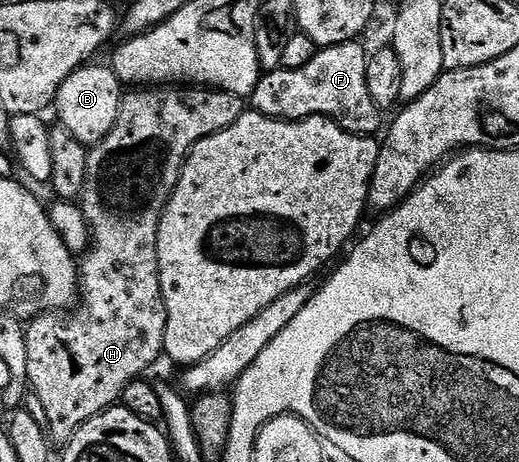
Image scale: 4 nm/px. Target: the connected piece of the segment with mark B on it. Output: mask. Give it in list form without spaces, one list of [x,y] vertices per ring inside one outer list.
[[[87,64],[68,76],[68,80],[64,80],[64,84],[58,89],[56,99],[57,121],[60,126],[87,148],[93,148],[104,141],[118,124],[124,97],[124,84],[116,77],[113,69],[109,65],[94,65]]]

